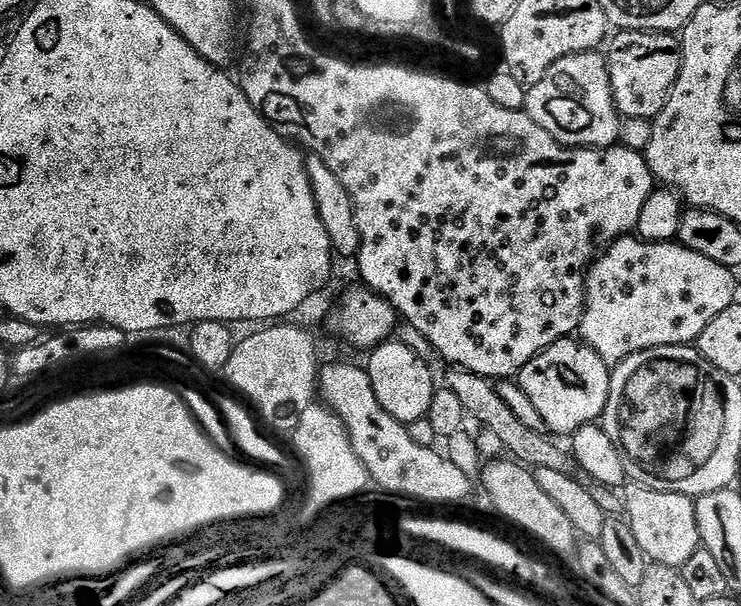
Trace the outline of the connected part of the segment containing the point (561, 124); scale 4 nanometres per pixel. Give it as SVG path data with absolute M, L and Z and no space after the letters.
M599 51L562 58L546 70L542 82L527 89L524 107L530 118L565 148L611 148L620 139L622 117L610 86L607 59Z

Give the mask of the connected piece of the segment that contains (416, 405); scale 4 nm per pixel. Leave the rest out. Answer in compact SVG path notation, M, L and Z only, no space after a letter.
M396 338L371 349L367 356L366 367L370 386L374 386L374 395L378 398L382 410L386 410L390 418L405 426L425 419L438 387L437 381L432 381L434 373L428 368L427 363L422 362L409 346L400 344Z

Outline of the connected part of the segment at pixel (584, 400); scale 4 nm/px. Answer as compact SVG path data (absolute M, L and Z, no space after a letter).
M576 338L554 342L542 350L518 374L518 383L530 402L534 402L548 432L571 434L582 426L597 423L603 417L610 394L610 366L588 344Z

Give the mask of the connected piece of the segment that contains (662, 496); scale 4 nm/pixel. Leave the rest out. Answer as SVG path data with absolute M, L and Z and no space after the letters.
M628 482L622 489L622 512L630 530L634 530L634 538L638 538L638 546L651 563L681 569L702 547L696 502L691 496Z

